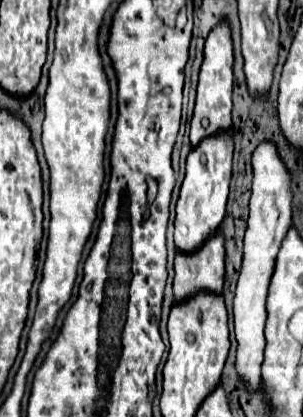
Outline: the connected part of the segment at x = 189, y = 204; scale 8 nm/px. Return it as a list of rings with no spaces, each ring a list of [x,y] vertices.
[[[221,131],[213,137],[201,141],[187,157],[187,175],[183,179],[183,187],[177,201],[177,217],[175,217],[175,247],[181,253],[197,251],[211,233],[217,233],[223,217],[225,203],[229,195],[231,181],[231,157],[233,157],[233,133]]]

